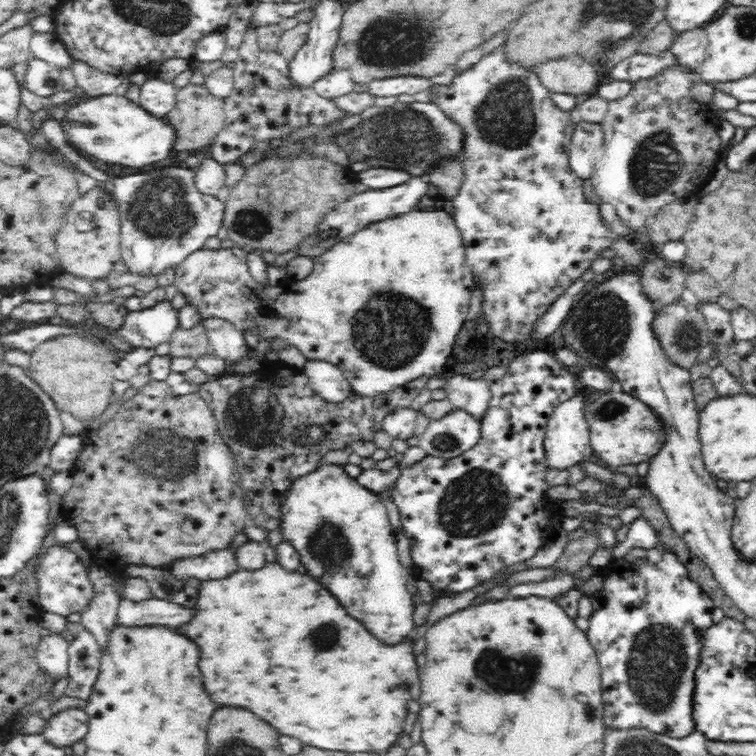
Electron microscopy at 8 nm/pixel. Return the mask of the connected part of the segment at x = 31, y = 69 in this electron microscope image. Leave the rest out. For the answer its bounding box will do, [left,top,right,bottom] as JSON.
[25,58,64,96]

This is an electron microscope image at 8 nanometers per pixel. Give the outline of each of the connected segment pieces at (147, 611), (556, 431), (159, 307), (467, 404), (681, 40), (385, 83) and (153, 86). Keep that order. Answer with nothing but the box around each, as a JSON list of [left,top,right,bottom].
[[116,598,192,628],[544,392,593,470],[116,299,178,349],[443,375,492,420],[669,28,708,71],[368,76,433,97],[139,79,178,119]]

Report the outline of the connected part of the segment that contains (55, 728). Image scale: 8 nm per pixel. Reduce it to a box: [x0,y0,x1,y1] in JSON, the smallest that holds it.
[42,707,90,747]

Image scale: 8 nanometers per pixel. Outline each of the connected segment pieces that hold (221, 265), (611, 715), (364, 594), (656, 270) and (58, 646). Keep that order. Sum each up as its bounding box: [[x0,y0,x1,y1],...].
[[174,209,476,397],[586,544,713,738],[280,465,421,644],[641,258,686,308],[37,632,70,681]]

